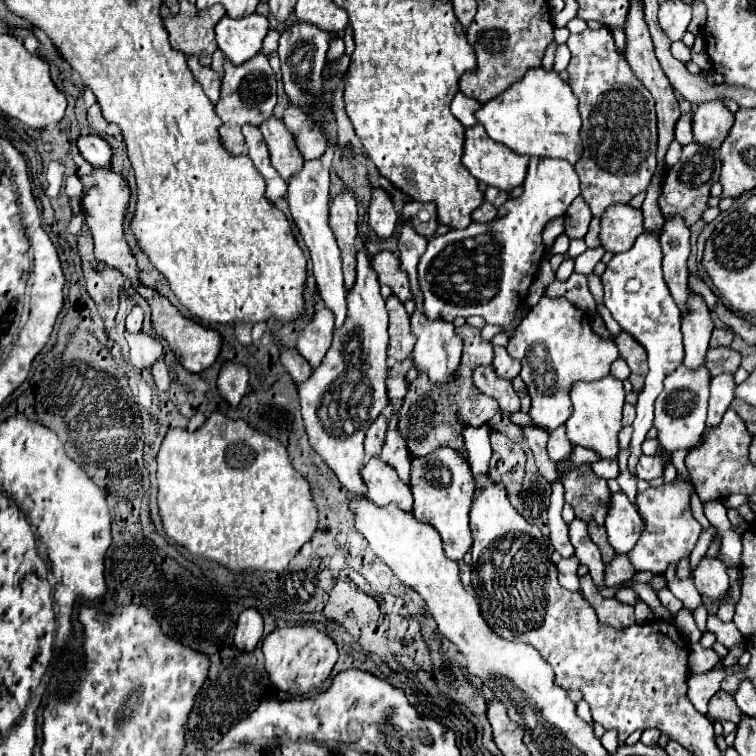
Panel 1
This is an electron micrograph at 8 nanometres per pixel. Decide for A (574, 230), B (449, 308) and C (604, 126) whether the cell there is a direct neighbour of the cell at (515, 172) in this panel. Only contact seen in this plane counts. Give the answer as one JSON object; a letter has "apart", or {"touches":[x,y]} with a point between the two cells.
{"A":"apart","B":{"touches":[526,170]},"C":"apart"}

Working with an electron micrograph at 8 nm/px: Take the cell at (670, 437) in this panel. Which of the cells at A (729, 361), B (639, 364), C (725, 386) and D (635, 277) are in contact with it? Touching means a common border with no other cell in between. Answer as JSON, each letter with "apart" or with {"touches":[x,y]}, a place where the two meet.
{"A":{"touches":[708,370]},"B":"apart","C":{"touches":[707,404]},"D":{"touches":[660,391]}}

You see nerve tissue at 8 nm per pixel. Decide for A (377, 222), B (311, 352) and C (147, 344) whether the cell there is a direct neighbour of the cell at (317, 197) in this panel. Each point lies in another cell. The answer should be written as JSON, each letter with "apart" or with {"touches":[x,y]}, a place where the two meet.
{"A":"apart","B":{"touches":[327,307]},"C":"apart"}

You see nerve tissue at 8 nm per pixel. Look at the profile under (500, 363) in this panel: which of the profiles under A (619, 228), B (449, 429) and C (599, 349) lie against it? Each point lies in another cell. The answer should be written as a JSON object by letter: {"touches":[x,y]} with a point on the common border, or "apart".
{"A":"apart","B":{"touches":[492,355]},"C":{"touches":[516,358]}}

